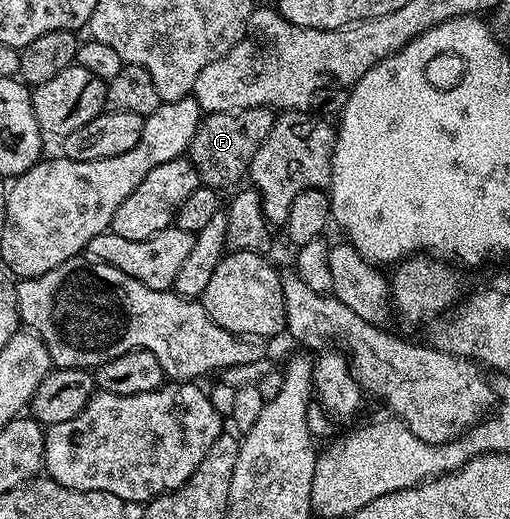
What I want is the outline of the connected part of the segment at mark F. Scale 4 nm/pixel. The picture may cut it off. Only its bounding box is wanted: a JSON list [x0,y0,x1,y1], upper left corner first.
[189,105,276,191]

